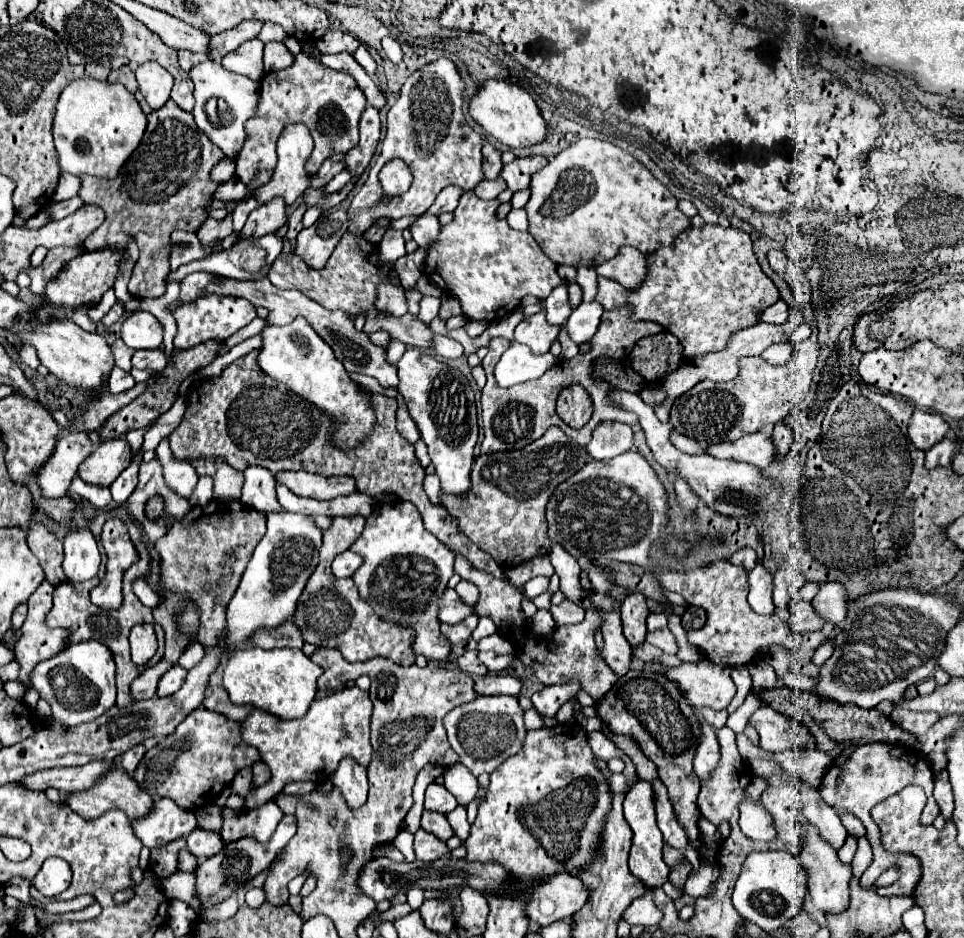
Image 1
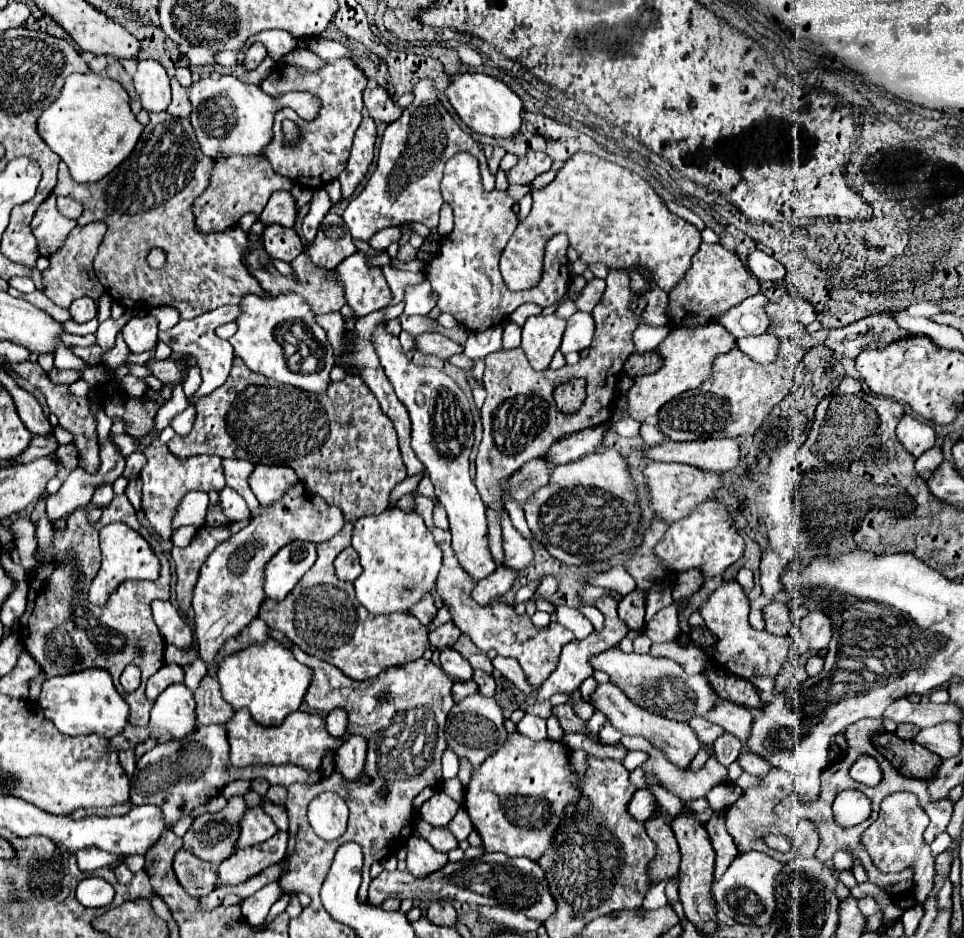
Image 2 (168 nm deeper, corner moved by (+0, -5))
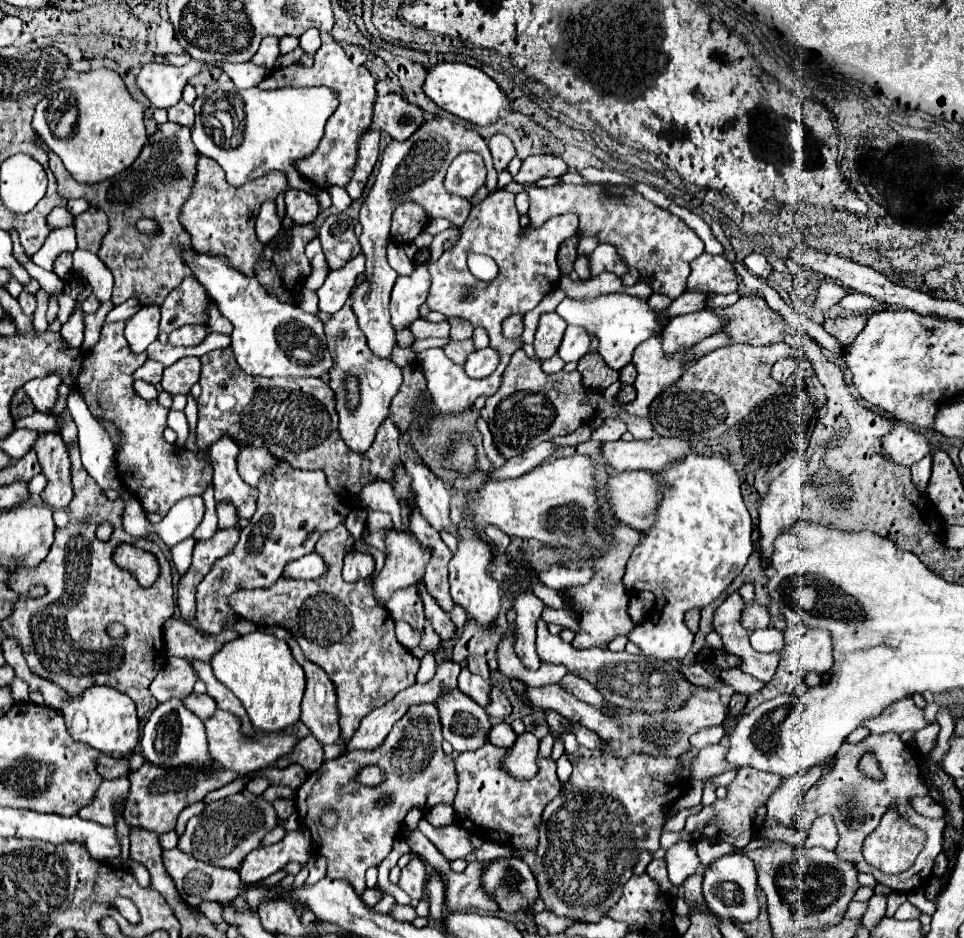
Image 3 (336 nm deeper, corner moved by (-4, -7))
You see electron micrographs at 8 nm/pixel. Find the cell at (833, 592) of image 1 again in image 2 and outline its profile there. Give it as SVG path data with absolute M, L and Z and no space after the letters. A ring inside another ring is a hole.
M824 610L808 612L800 622L800 632L808 640L810 650L818 652L822 648L828 648L828 642L832 638L830 616Z

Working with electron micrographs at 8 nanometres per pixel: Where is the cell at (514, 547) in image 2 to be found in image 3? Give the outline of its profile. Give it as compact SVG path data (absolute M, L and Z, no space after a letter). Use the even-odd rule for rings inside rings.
M516 350L498 392L486 398L488 428L494 434L496 448L504 458L514 458L552 436L574 432L594 416L594 408L584 398L578 370L544 374L538 360L530 360L524 350Z

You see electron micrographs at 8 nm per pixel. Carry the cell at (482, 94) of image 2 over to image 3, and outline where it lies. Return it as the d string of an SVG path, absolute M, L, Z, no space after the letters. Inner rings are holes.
M442 62L432 66L426 72L422 90L442 110L478 126L488 126L496 122L500 118L500 110L508 108L508 98L498 88L498 84L490 76L486 76L482 70L464 62Z

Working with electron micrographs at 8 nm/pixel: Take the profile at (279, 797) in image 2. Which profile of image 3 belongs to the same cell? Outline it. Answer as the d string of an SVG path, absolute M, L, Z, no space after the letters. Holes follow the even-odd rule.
M276 800L274 802L274 808L276 808L278 818L282 818L282 820L286 820L296 810L294 808L294 800Z

